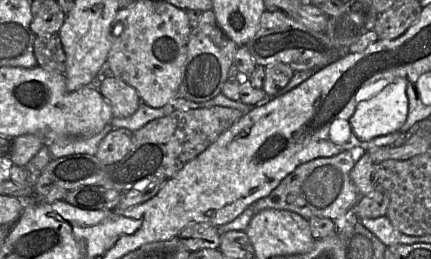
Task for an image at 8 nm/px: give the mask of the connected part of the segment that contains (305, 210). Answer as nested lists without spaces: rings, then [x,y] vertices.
[[[353,148],[335,156],[321,157],[299,165],[287,175],[280,184],[266,197],[250,205],[233,221],[218,226],[220,235],[228,231],[245,231],[254,215],[264,209],[277,209],[295,212],[305,219],[312,217],[330,218],[334,222],[346,220],[354,212],[360,194],[351,180],[350,172],[355,162],[359,160],[365,150]]]

